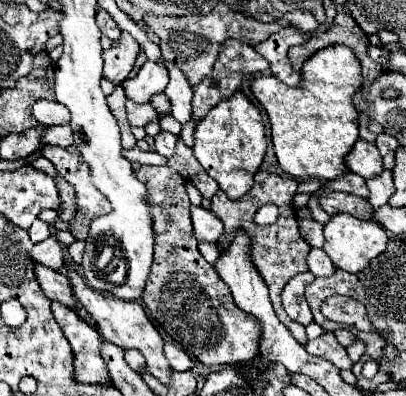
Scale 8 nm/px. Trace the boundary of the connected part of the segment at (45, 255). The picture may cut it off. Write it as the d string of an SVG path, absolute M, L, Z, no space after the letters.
M49 237L41 243L35 243L31 257L33 257L35 263L45 265L45 267L55 269L55 271L63 267L63 247L55 237Z

